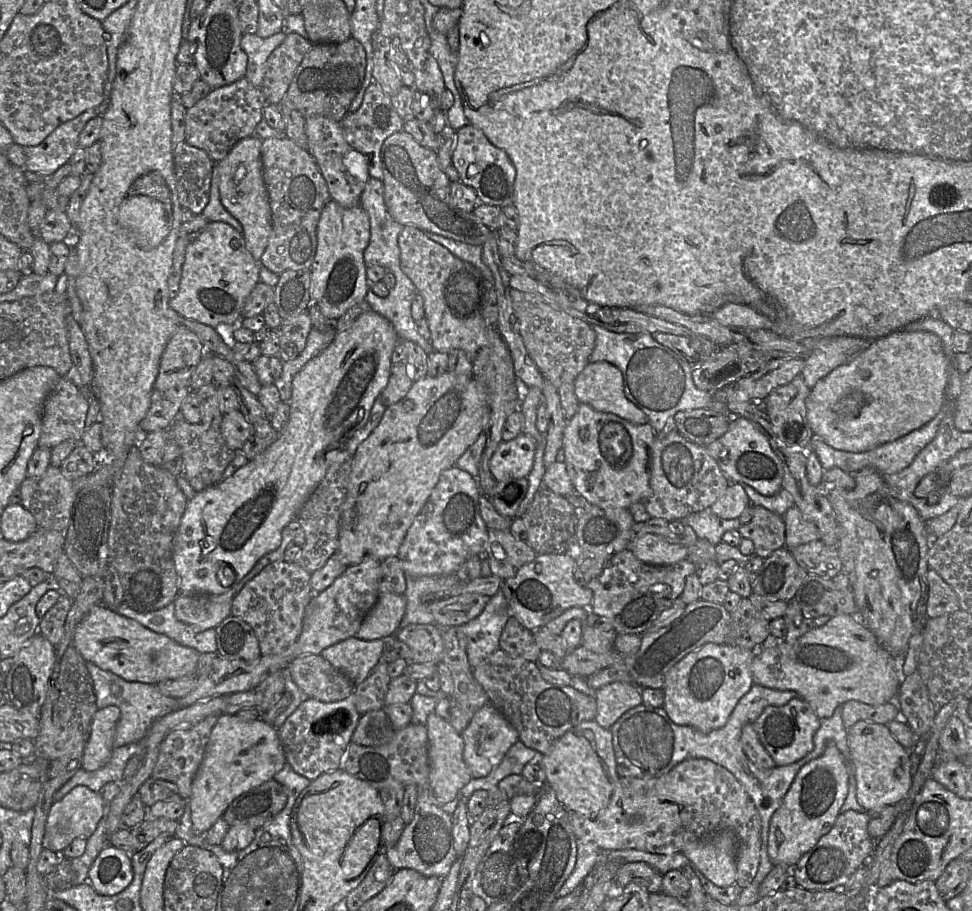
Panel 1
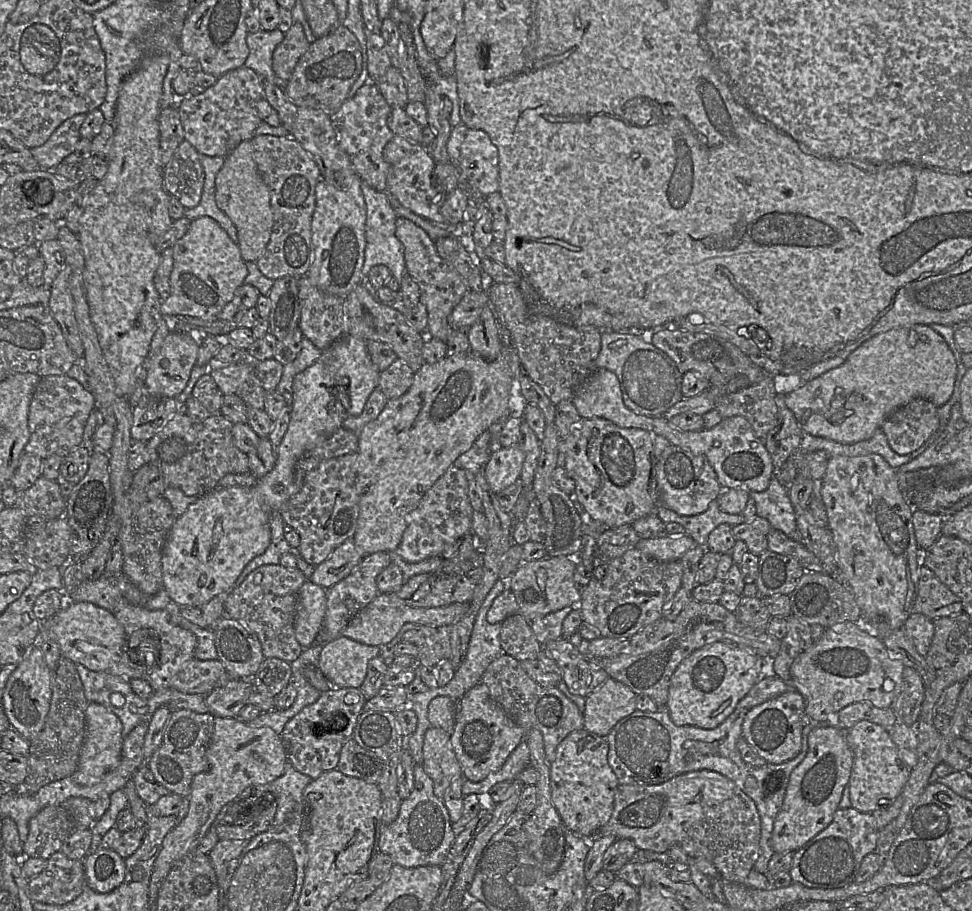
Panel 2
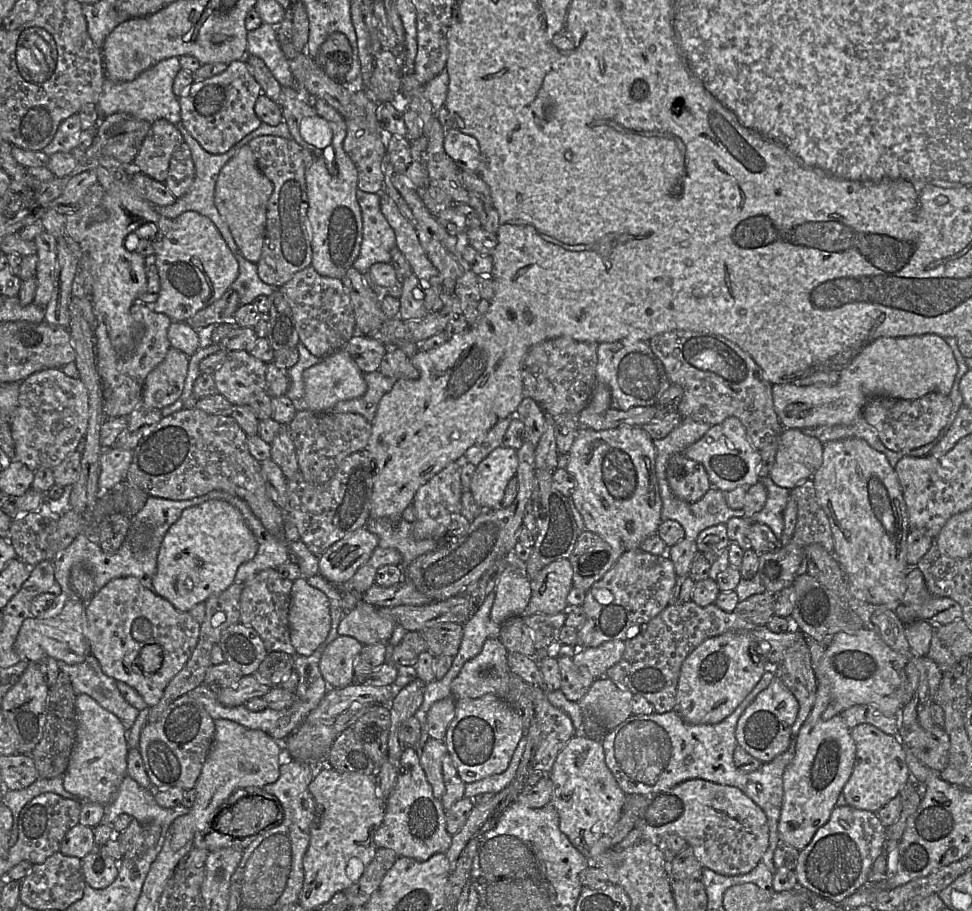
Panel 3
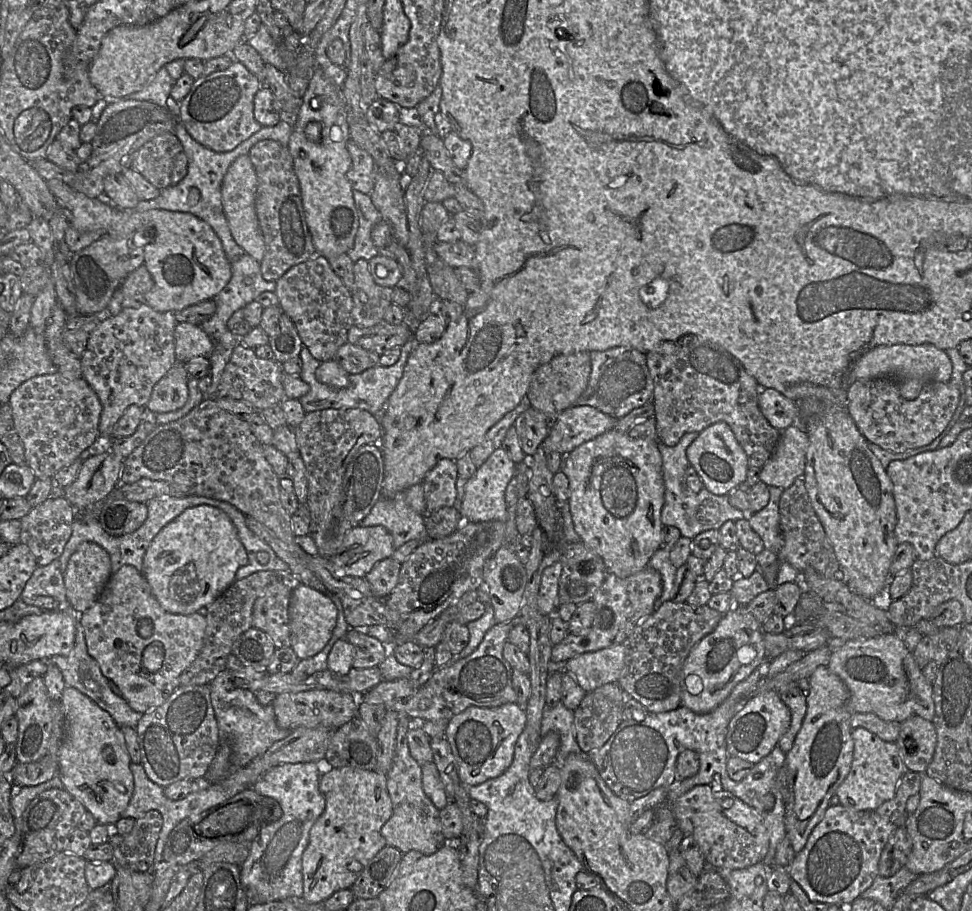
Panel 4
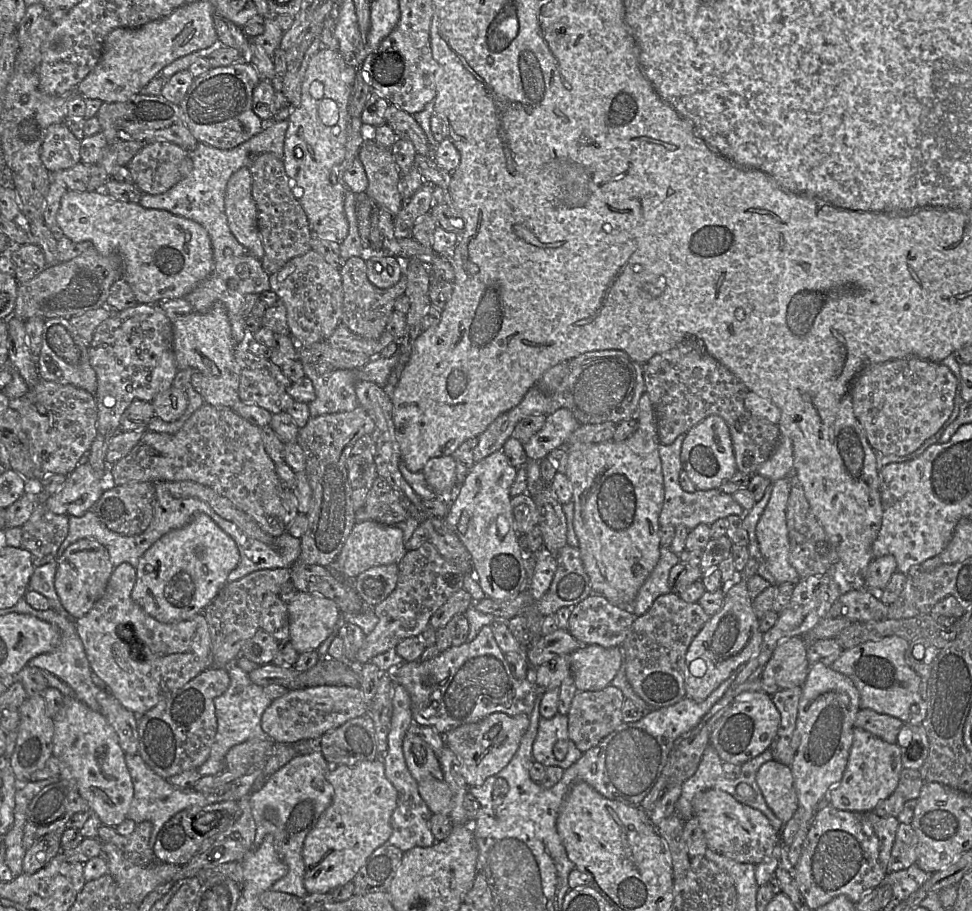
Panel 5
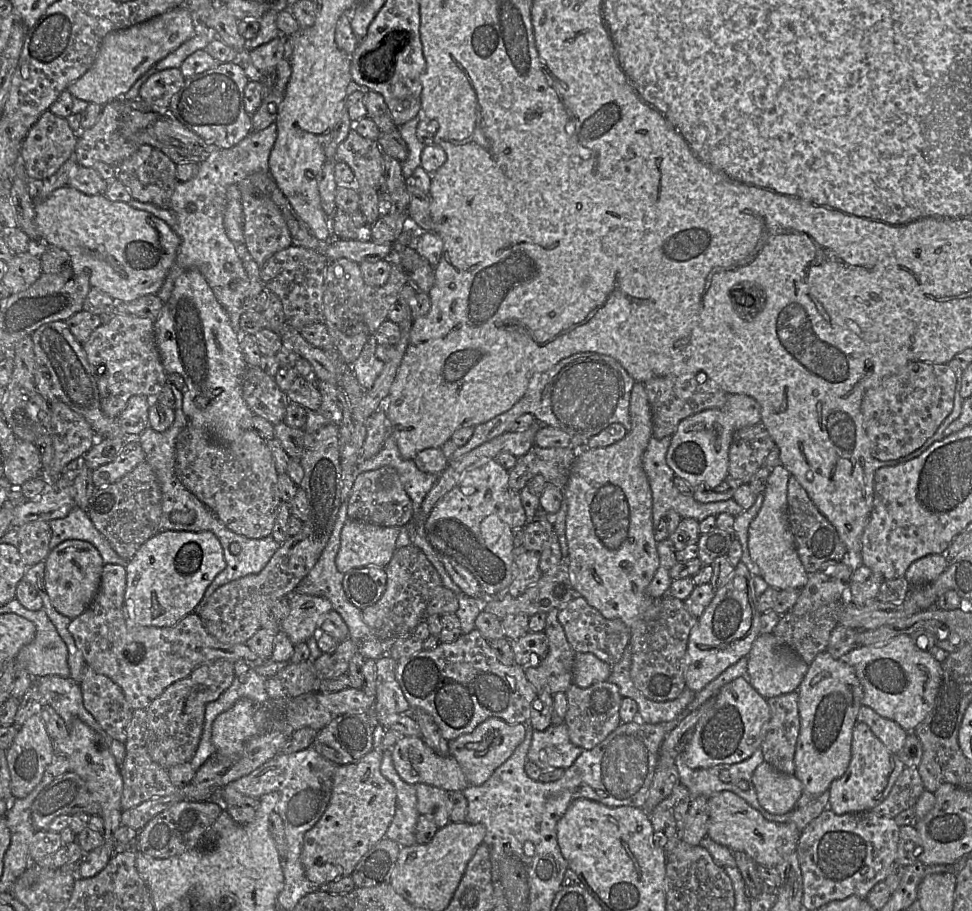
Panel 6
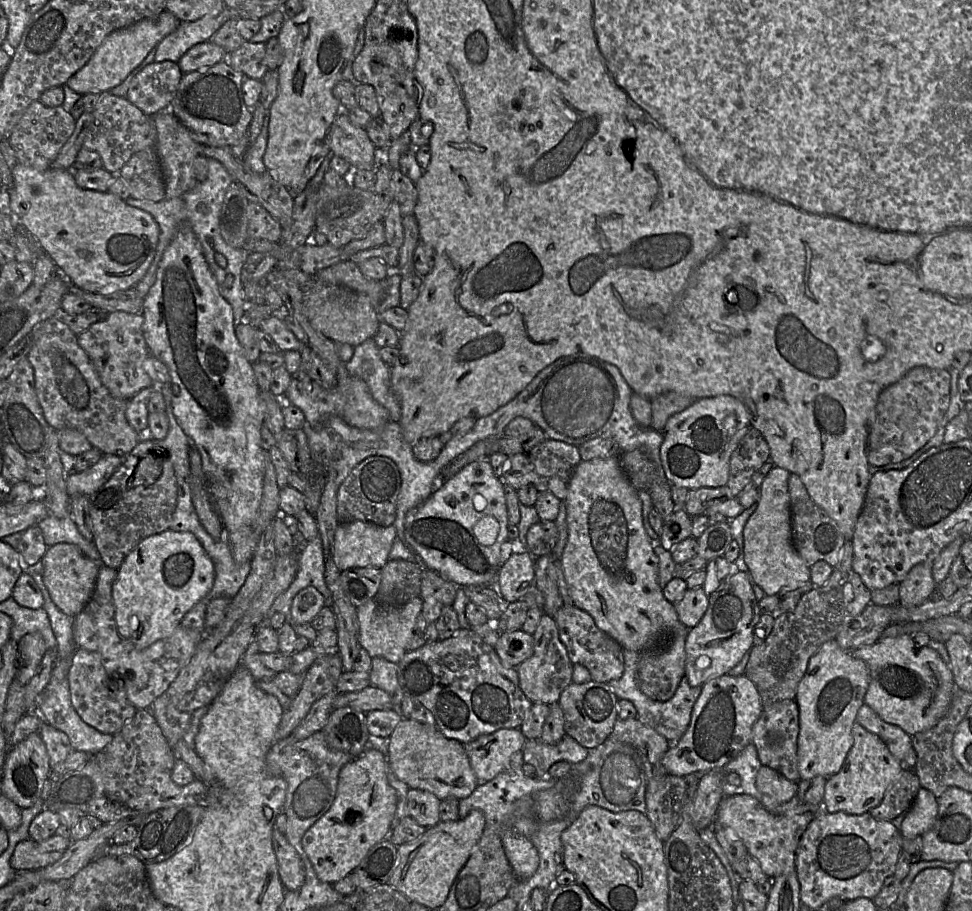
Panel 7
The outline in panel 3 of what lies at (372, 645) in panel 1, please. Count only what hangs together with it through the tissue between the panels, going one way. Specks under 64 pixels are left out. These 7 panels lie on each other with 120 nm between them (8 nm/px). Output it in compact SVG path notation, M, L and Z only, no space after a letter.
M338 636L323 651L319 669L328 688L345 688L352 684L354 666L363 648L351 636Z

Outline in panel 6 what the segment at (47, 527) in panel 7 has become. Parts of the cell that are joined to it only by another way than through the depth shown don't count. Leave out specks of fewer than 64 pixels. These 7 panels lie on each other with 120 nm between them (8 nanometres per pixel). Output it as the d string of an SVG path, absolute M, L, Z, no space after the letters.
M75 506L66 517L51 520L49 525L52 530L50 550L66 540L83 540L99 551L104 564L126 566L128 563L111 548L107 539L95 528L87 511Z

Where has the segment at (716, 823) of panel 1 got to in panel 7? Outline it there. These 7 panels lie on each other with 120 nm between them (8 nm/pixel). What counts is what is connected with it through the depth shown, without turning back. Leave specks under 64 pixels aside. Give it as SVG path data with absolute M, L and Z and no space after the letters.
M741 794L722 798L717 808L715 822L738 836L749 855L758 861L769 879L775 879L795 870L797 845L814 816L815 813L811 811L794 815L772 814L753 796Z

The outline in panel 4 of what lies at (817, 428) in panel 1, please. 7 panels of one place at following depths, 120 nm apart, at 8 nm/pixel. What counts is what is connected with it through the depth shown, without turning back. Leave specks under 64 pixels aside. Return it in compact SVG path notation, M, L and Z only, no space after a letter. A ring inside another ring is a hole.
M932 344L908 345L880 345L862 354L853 364L852 380L844 386L851 386L857 379L892 378L899 382L899 391L903 398L914 400L920 394L923 386L928 382L948 382L952 374L952 362L947 352ZM761 388L759 408L767 421L780 432L798 424L799 410L794 401L772 388Z

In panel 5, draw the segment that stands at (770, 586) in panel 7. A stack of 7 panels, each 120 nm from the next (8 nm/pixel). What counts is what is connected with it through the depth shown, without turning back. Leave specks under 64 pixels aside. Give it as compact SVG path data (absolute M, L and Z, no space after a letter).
M782 478L772 483L770 499L756 526L756 537L760 552L766 560L766 566L776 584L785 582L796 585L801 577L789 561L790 542L786 524L786 507L790 493L790 478Z

